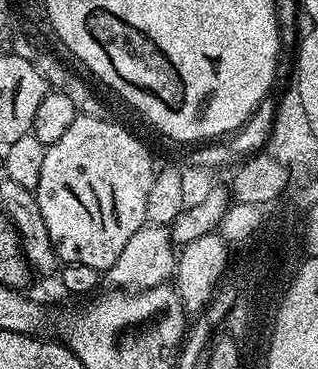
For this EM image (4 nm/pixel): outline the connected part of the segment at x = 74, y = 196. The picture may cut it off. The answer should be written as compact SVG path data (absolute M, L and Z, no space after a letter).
M77 115L66 134L45 147L42 175L34 190L38 210L42 210L42 219L46 222L46 230L50 230L50 242L57 257L64 264L82 262L82 266L94 266L100 273L107 273L108 268L118 262L118 254L122 254L126 242L130 242L146 223L146 194L150 194L153 175L152 156L134 133L115 124L112 118Z

